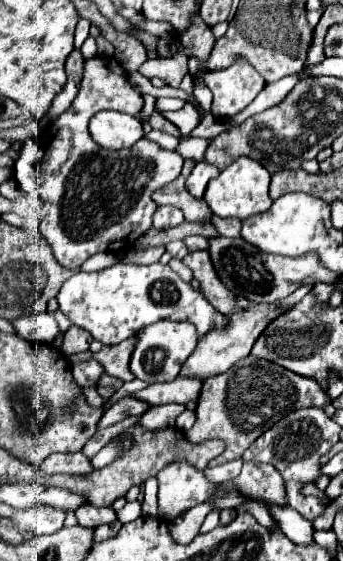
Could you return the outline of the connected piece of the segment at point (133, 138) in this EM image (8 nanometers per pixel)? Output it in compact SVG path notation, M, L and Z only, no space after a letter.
M107 110L91 118L89 132L101 148L121 150L133 146L143 136L143 126L137 116Z

